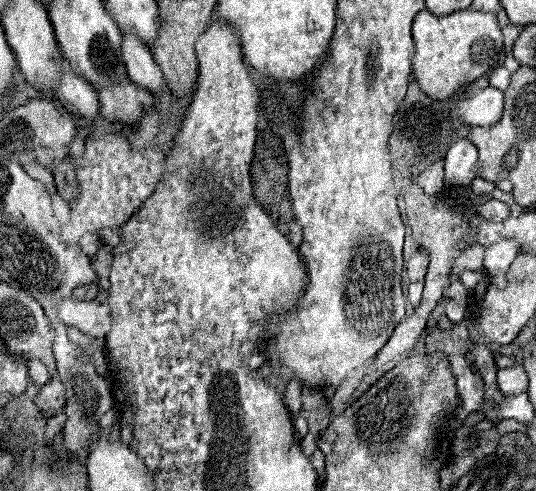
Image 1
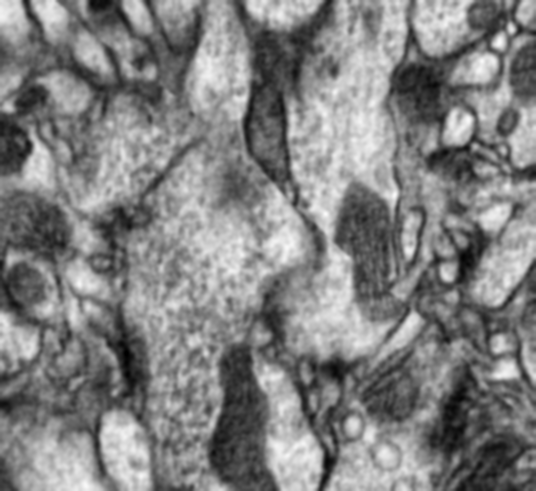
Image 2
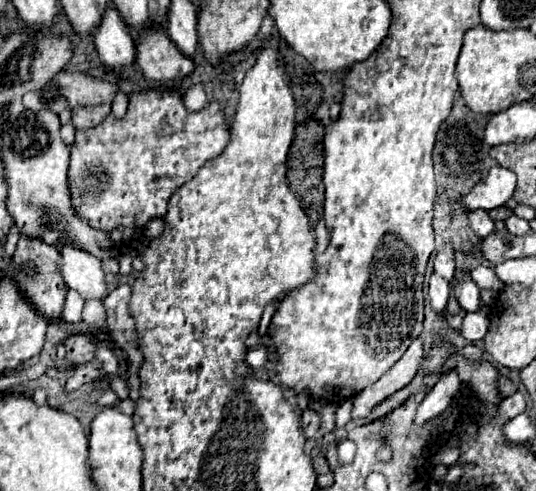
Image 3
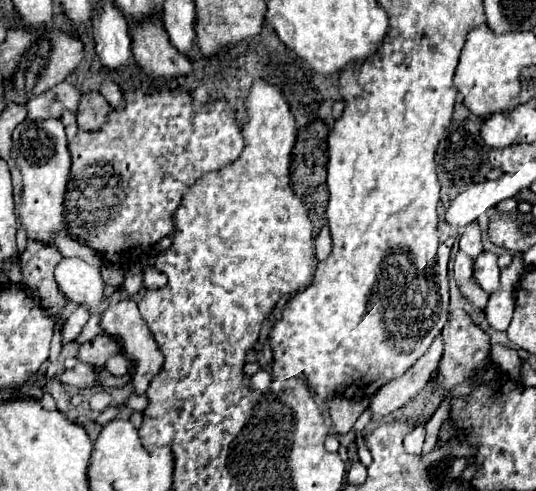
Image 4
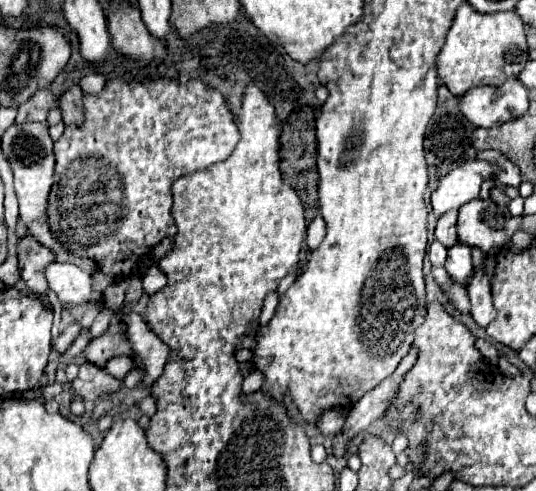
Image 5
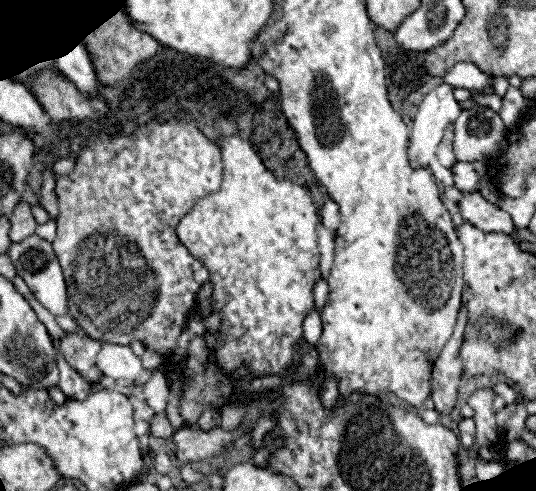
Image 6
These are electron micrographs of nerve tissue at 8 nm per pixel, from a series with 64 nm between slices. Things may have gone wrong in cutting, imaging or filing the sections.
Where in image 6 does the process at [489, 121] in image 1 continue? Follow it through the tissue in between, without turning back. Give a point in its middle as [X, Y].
[434, 23]

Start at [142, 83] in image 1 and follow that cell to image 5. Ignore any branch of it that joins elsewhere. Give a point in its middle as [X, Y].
[154, 1]

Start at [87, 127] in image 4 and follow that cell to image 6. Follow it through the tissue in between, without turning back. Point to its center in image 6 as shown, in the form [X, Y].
[49, 197]

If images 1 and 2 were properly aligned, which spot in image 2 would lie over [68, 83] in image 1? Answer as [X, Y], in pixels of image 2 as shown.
[89, 53]

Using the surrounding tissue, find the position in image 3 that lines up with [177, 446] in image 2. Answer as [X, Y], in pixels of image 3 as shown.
[168, 456]

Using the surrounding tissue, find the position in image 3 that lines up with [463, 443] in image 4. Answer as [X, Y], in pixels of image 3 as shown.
[434, 454]

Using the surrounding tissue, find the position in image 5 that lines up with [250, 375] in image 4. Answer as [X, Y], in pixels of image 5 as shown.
[251, 369]

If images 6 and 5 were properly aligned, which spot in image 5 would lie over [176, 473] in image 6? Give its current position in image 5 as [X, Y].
[67, 400]

